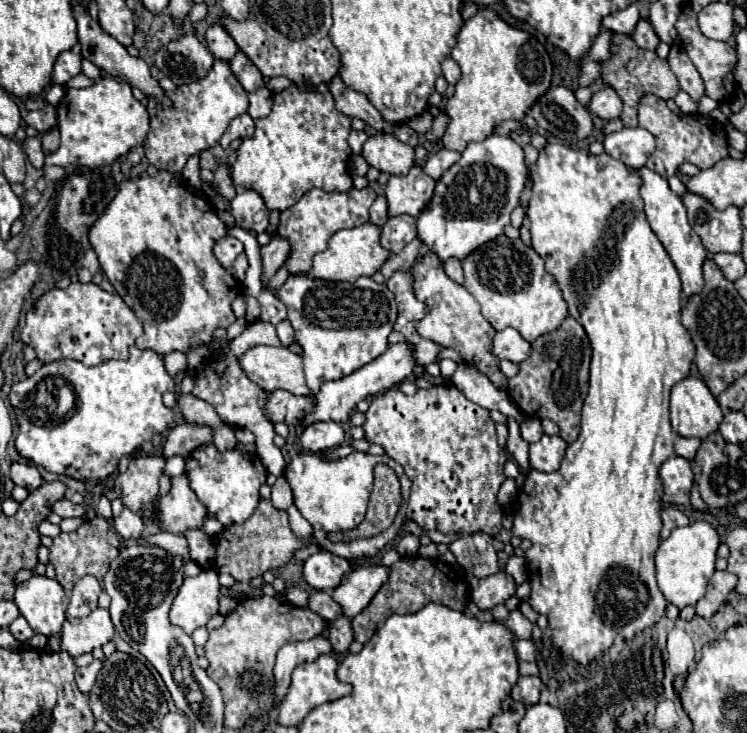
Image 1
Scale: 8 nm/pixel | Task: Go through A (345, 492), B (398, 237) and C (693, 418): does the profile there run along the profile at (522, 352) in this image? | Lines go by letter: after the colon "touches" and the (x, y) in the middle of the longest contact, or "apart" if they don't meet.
A: apart
B: apart
C: apart

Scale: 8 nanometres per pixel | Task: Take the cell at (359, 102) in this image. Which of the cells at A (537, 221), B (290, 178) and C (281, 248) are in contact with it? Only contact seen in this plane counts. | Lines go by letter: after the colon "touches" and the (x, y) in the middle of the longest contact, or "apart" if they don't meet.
A: apart
B: touches (336, 107)
C: apart

